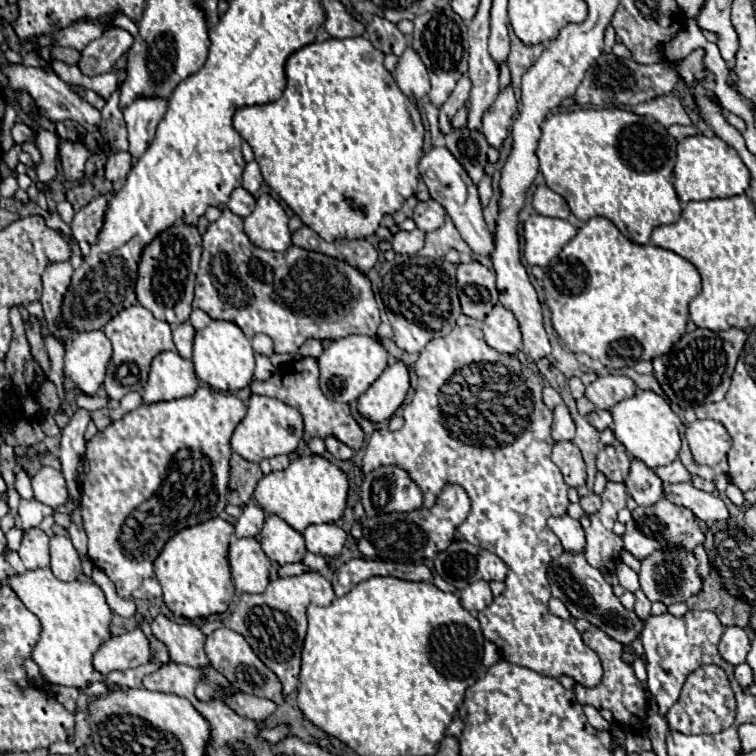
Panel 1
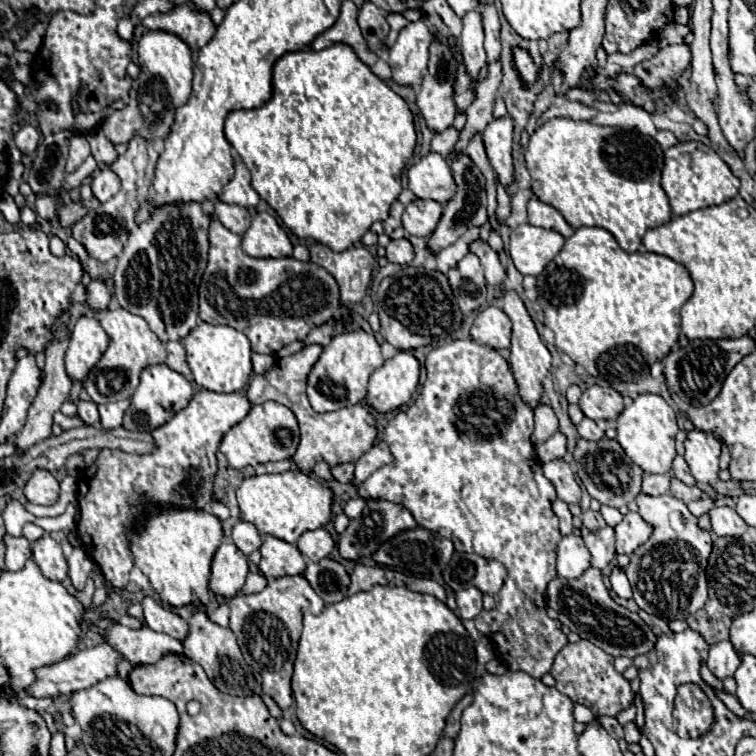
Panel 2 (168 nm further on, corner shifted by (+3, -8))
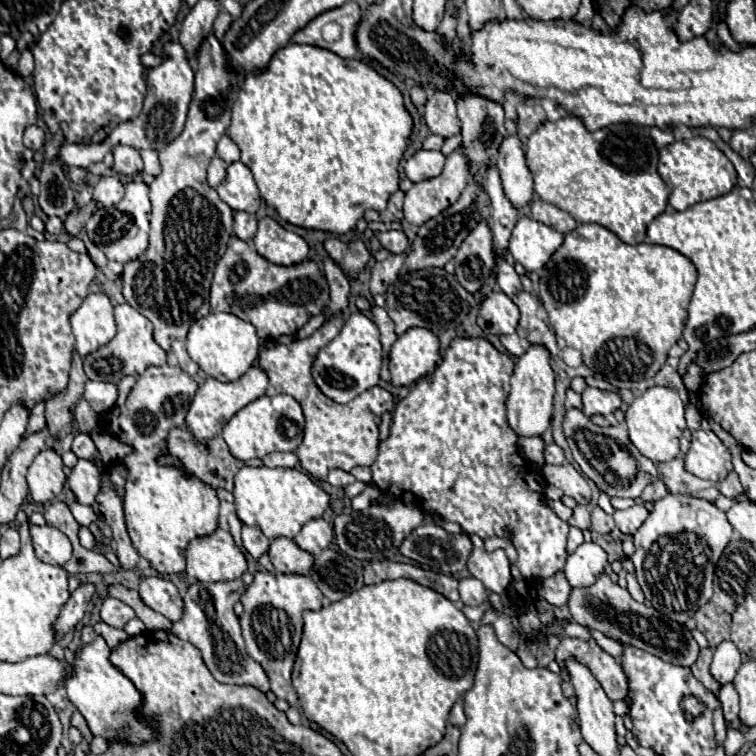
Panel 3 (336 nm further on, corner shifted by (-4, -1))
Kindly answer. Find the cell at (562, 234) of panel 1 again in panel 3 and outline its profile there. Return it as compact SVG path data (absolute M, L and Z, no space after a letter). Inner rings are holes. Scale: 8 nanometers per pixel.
M520 217L512 229L508 249L512 257L524 265L526 271L538 271L562 243L564 235L560 231L530 217Z

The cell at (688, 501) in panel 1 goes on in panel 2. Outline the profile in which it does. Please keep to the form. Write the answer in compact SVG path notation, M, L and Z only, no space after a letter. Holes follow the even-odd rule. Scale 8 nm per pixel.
M721 506L721 508L711 510L709 514L711 514L711 526L713 526L713 532L715 532L717 536L741 538L741 536L747 532L747 524L745 524L745 520L743 520L733 508Z

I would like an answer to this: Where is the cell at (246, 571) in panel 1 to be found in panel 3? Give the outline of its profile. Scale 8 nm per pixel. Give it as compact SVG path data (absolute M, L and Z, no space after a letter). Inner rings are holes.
M216 529L208 537L194 539L186 551L186 575L198 581L232 581L248 571L242 547L230 531Z

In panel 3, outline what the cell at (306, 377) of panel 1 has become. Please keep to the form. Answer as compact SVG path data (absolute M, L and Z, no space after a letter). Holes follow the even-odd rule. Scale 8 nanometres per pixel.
M336 315L334 319L326 321L314 335L292 341L288 345L262 349L258 355L258 367L268 375L266 395L272 397L272 391L282 391L286 395L292 395L302 405L306 427L304 427L304 441L296 449L296 455L300 459L302 469L316 479L326 479L328 471L334 467L350 471L356 465L372 465L372 461L376 461L380 445L378 427L382 423L382 415L390 411L390 407L394 407L392 395L382 387L372 387L354 397L350 403L338 405L332 399L324 397L324 393L312 381L310 367L316 353L338 335L342 325L344 325L342 317Z

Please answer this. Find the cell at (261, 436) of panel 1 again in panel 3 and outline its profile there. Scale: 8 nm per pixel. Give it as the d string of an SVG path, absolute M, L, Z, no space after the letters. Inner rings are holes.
M264 395L248 403L244 409L240 409L226 423L222 435L230 447L230 453L240 461L248 461L254 457L262 459L272 451L296 451L304 437L304 415L300 403L290 395L276 395L276 397Z

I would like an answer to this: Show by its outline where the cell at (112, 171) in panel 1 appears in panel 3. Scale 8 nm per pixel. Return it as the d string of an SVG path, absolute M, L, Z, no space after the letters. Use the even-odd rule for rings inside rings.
M104 175L94 187L94 201L108 207L116 205L124 197L124 183L118 175Z

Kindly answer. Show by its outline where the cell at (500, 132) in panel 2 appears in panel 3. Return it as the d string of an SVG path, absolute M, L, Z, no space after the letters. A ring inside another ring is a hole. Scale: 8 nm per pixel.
M516 135L504 137L500 149L498 149L498 159L496 167L502 177L504 193L510 199L514 207L528 205L532 199L532 173L526 165L526 157L522 151L522 143Z

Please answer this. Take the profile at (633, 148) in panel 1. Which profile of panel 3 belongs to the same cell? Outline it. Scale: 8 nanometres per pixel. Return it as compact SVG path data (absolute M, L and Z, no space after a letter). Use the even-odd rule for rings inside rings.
M564 117L542 123L526 143L526 163L534 175L534 191L542 201L568 211L578 223L598 223L616 233L624 243L638 245L646 239L650 221L664 213L670 189L658 175L658 147L648 127L616 123L598 131L588 131L580 117Z

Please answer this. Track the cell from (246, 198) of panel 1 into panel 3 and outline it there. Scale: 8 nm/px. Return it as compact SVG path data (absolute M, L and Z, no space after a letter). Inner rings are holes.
M246 211L234 213L234 235L236 237L250 243L254 233L256 233L256 225L258 225L258 219L254 213L246 213Z

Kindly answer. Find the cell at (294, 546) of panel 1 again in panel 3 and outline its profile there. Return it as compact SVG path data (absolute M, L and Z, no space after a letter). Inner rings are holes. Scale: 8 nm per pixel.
M276 537L270 543L268 549L268 557L274 565L276 573L298 573L298 575L308 575L312 565L314 565L314 557L300 549L292 539L288 537Z

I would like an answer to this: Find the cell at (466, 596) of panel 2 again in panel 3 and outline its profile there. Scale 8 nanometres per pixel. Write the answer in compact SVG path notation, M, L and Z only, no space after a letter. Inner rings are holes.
M464 577L464 579L460 579L460 597L462 597L464 605L476 607L476 605L486 603L488 593L486 593L486 587L482 585L482 581L478 581L476 577Z

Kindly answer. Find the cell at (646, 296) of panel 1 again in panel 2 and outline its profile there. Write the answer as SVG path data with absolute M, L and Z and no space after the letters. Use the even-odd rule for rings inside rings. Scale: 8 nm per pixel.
M579 228L565 240L561 252L537 276L539 304L543 308L545 326L555 334L555 346L575 364L585 366L587 374L605 378L611 386L623 376L635 374L635 364L663 360L677 344L681 326L681 306L693 294L693 280L687 268L667 256L653 252L625 252L615 242L613 234L603 228Z

